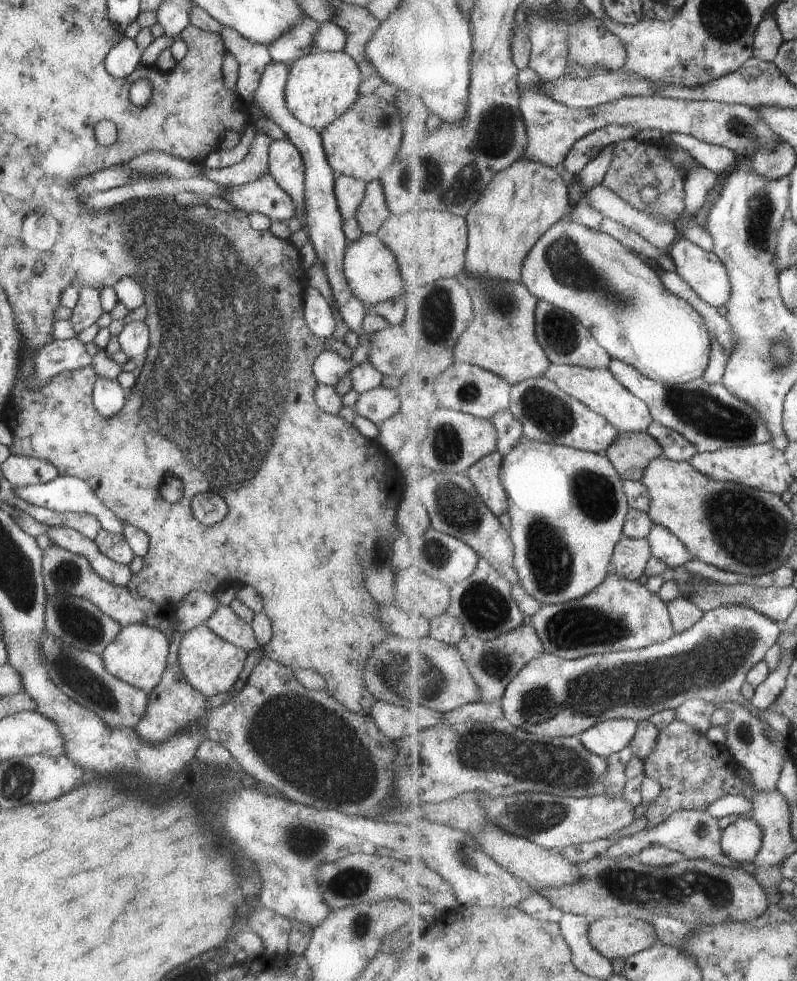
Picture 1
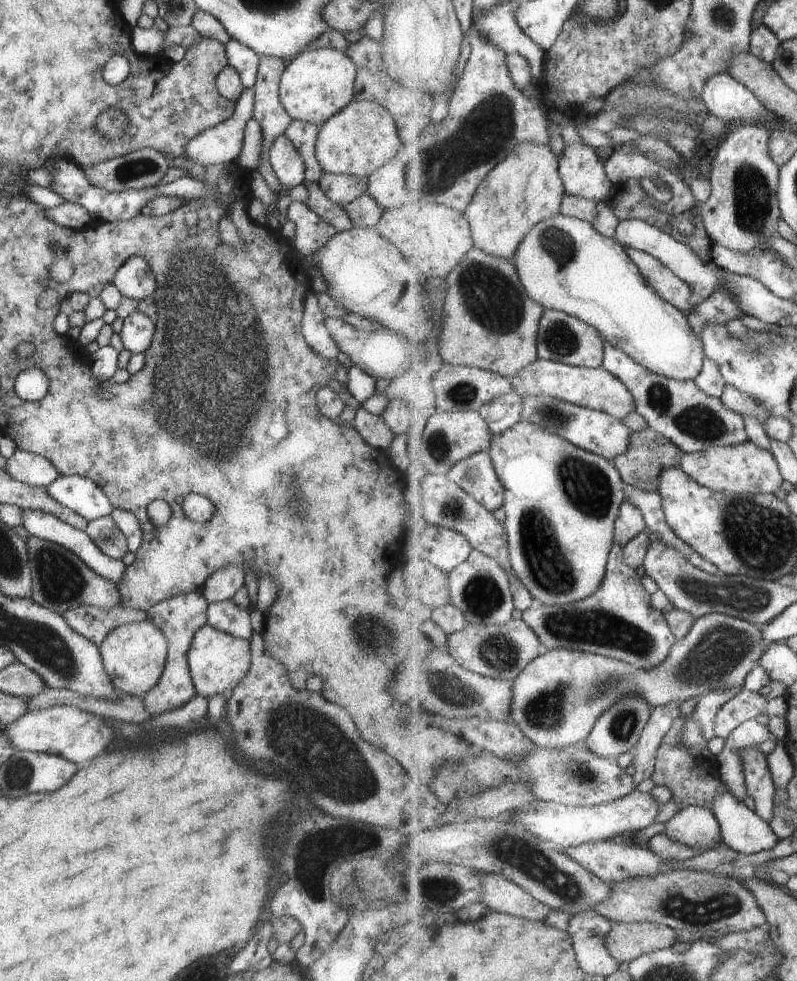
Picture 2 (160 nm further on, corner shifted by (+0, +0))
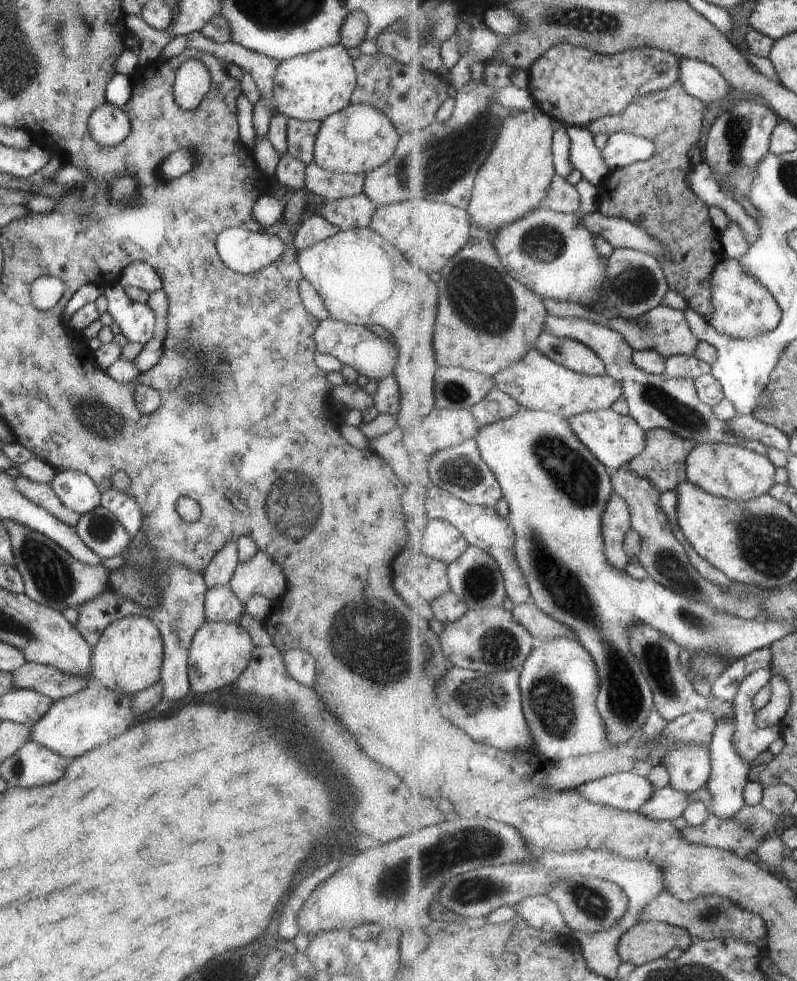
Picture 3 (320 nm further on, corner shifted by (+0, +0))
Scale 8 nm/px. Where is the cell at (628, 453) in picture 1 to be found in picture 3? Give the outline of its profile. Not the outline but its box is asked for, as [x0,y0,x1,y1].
[627,429,697,493]

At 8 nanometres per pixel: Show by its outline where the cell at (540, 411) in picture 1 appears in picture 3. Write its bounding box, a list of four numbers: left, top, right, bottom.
[567,409,647,469]

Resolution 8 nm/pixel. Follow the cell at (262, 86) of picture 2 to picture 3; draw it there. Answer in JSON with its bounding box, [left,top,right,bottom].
[186,31,278,113]

